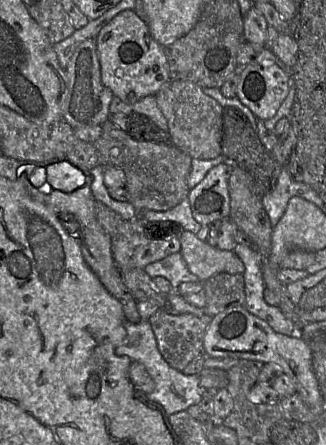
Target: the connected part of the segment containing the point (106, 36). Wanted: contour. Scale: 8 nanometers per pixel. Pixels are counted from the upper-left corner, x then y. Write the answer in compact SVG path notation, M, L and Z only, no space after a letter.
M124 10L117 14L97 35L97 52L100 62L102 84L110 89L115 97L125 103L132 104L140 99L155 95L168 81L169 66L164 46L157 42L150 34L147 23L134 10Z

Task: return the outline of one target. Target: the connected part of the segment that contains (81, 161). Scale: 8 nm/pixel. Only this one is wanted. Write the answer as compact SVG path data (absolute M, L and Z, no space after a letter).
M109 119L102 124L102 134L98 140L91 143L77 141L65 159L86 174L97 166L113 166L122 170L126 177L127 201L139 212L170 210L187 198L190 190L187 181L193 158L175 146L135 140Z

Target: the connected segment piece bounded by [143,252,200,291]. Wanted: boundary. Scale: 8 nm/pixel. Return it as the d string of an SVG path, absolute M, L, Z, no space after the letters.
M180 252L168 255L167 257L146 265L143 270L149 277L161 276L166 278L172 290L177 291L183 282L199 282L199 278L193 274Z

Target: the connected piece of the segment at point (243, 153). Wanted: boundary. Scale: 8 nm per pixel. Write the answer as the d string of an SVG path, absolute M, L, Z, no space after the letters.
M225 107L222 111L221 155L237 163L247 172L255 185L255 192L263 198L274 190L284 165L279 164L262 144L248 118L237 108Z

